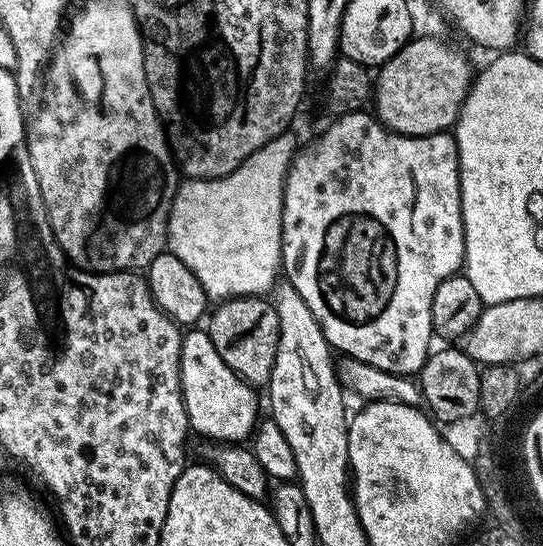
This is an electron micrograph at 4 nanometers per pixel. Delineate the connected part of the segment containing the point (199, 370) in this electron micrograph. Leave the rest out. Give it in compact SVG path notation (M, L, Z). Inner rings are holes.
M192 329L187 332L181 338L180 341L180 391L182 394L184 394L184 408L186 409L186 413L188 414L188 425L189 428L193 432L196 431L203 437L205 440L208 441L219 441L222 443L229 443L229 444L243 444L245 442L244 438L251 436L253 432L257 430L258 427L258 418L256 419L256 414L260 411L260 403L258 400L256 400L256 395L254 392L253 384L246 383L244 380L239 379L238 376L235 375L234 372L231 371L231 369L226 365L226 361L222 361L222 357L218 357L218 353L214 349L214 345L210 341L210 337L208 336L207 330L204 329Z

